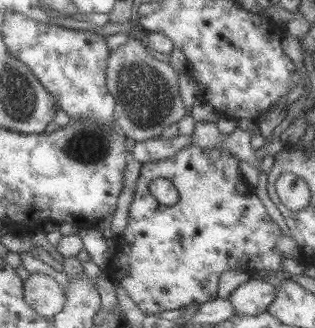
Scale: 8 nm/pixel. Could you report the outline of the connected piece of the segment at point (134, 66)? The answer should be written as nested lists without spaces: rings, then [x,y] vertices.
[[[129,36],[124,46],[112,50],[107,61],[107,88],[116,101],[114,124],[122,134],[143,141],[160,137],[167,126],[177,123],[187,113],[180,96],[179,77],[170,63],[156,60],[134,36]]]

